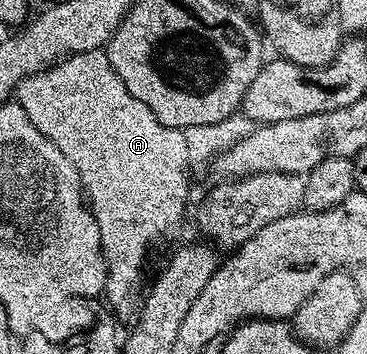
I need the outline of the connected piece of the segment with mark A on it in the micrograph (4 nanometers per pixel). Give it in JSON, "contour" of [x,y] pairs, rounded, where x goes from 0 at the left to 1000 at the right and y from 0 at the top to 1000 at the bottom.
{"contour":[[[278,138],[174,161],[106,206],[71,218],[44,254],[44,294],[65,302],[98,370],[117,376],[174,435],[185,460],[207,472],[243,596],[272,653],[278,729],[289,737],[283,842],[324,898],[349,893],[354,881],[357,893],[381,850],[376,814],[387,805],[387,746],[409,701],[428,681],[480,667],[507,613],[523,463],[499,367],[436,347],[436,336],[425,336],[425,325],[414,325],[414,314],[403,314],[403,302],[349,257],[349,246],[338,246],[327,212],[316,212]]]}

